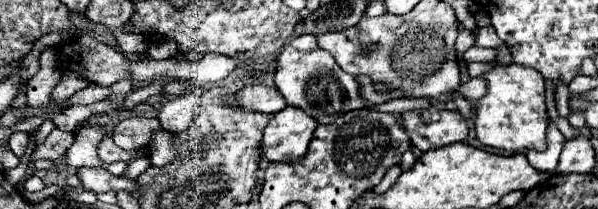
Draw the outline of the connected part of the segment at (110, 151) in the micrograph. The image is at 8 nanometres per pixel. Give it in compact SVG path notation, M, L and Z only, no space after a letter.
M104 136L104 140L102 140L100 146L98 146L98 154L100 154L100 158L102 158L106 164L110 164L110 162L116 162L116 160L128 162L128 160L132 160L132 158L136 158L136 156L144 156L146 152L144 152L144 148L142 148L142 150L126 152L126 150L118 148L118 146L112 142L110 136Z

